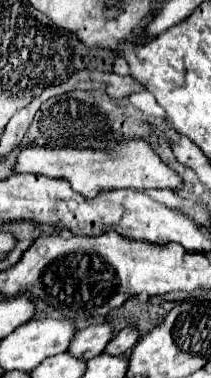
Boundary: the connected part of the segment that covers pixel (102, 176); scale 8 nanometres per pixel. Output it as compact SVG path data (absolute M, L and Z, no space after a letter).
M126 140L120 146L106 150L28 146L18 154L16 172L66 178L70 180L72 190L80 192L86 198L94 198L102 190L116 190L116 188L138 188L138 190L182 188L182 178L174 170L170 170L144 140Z

